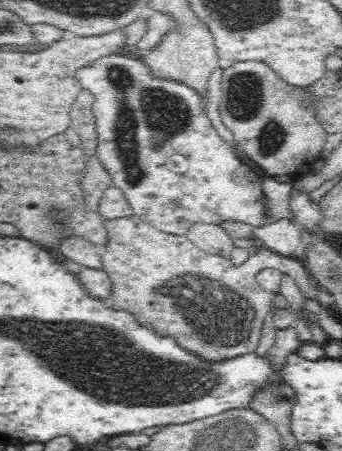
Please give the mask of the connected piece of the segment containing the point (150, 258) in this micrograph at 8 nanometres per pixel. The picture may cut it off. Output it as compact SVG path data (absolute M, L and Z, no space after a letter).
M121 216L121 218L109 218L109 220L103 218L102 223L108 239L100 249L101 269L109 277L112 284L112 292L104 300L107 307L132 312L140 325L150 326L161 336L169 334L181 347L185 347L189 351L197 353L197 355L203 355L204 360L223 360L225 357L237 353L257 350L262 330L259 324L253 324L257 328L249 328L247 336L243 340L231 344L231 346L207 342L191 328L191 324L187 324L187 320L181 316L181 312L177 310L175 304L167 302L167 306L173 308L173 310L161 310L159 304L155 302L155 314L153 314L153 288L163 286L165 280L171 276L169 272L163 272L163 268L187 268L189 272L197 270L197 276L201 276L205 280L209 278L209 280L217 282L221 288L233 290L233 292L243 296L243 292L247 292L249 286L253 286L253 274L256 275L263 267L276 269L279 260L285 256L263 248L255 251L249 260L236 265L231 262L229 257L203 252L186 235L175 236L161 232L138 216Z

